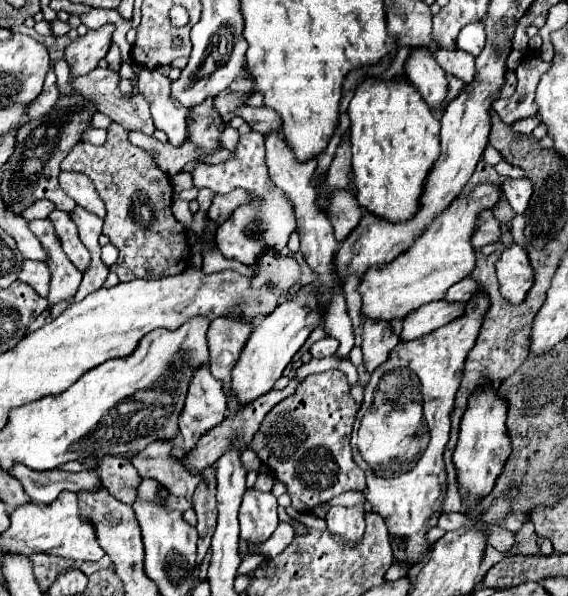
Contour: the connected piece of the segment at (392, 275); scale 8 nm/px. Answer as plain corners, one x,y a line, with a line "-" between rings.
488,183
478,185
468,197
454,199
452,205
440,213
440,217
436,217
432,225
428,225
428,229
416,239
414,247
386,267
370,269
358,285
362,295
362,315
376,321
392,321
394,317
404,319
414,309
432,301
440,301
450,285
468,277
476,261
470,245
470,237
476,227
476,215
482,209
492,209
498,197
500,191
496,187

